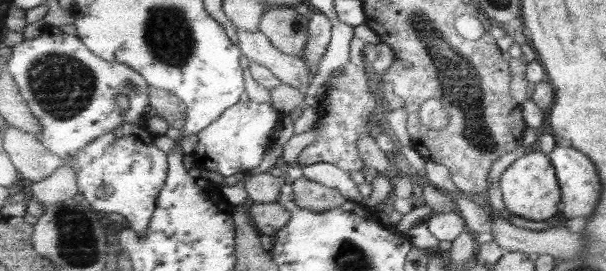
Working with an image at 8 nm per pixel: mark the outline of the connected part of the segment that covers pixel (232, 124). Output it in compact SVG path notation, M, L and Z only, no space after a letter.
M252 99L238 102L226 109L218 121L197 134L199 143L194 156L201 168L224 176L234 176L237 172L243 176L255 172L264 162L267 146L271 145L272 133L282 122L283 112L276 110L270 102L254 102Z

